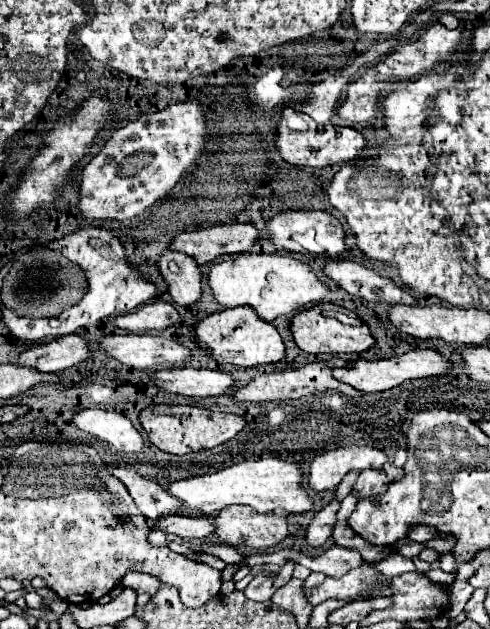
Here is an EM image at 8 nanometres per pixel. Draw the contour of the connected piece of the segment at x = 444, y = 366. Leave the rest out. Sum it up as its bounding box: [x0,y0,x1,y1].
[333,349,453,393]

